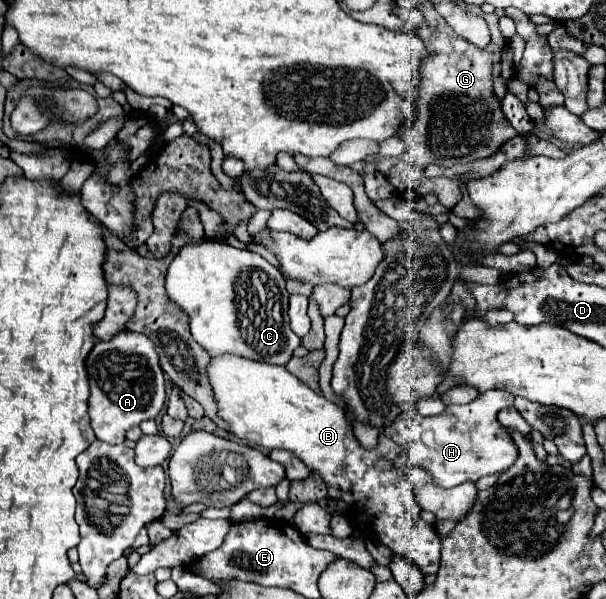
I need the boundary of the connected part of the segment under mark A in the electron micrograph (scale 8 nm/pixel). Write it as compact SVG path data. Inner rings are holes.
M120 332L110 342L98 342L88 356L90 378L90 408L92 428L96 438L120 444L126 430L138 426L144 420L156 418L164 404L164 372L158 364L158 352L154 344L136 332Z

